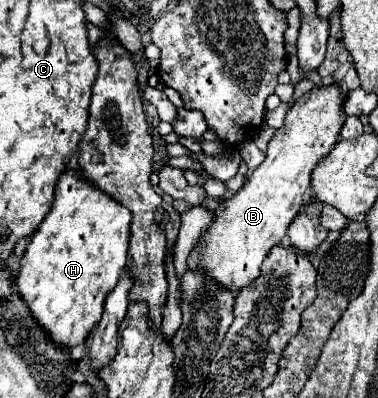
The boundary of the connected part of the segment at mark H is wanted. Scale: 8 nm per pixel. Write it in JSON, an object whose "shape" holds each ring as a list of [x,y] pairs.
{"shape":[[[66,168],[60,176],[54,192],[54,206],[34,232],[20,262],[20,272],[16,274],[16,288],[20,294],[24,294],[24,300],[28,300],[32,316],[36,314],[40,324],[44,324],[44,328],[48,328],[48,332],[52,332],[60,344],[68,344],[68,348],[74,348],[86,340],[92,326],[102,316],[106,294],[116,286],[120,272],[128,264],[132,218],[126,206],[80,176],[82,174],[78,168]]]}

